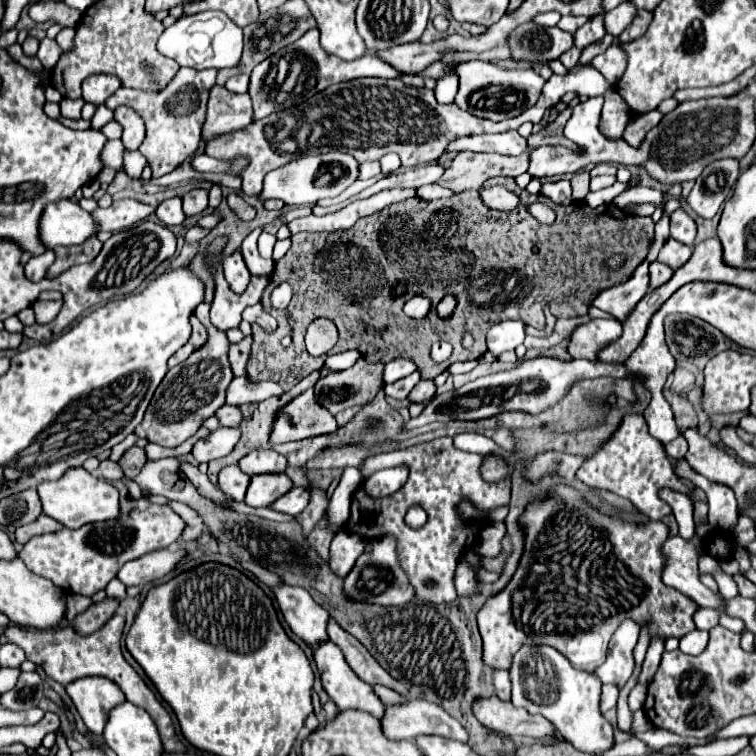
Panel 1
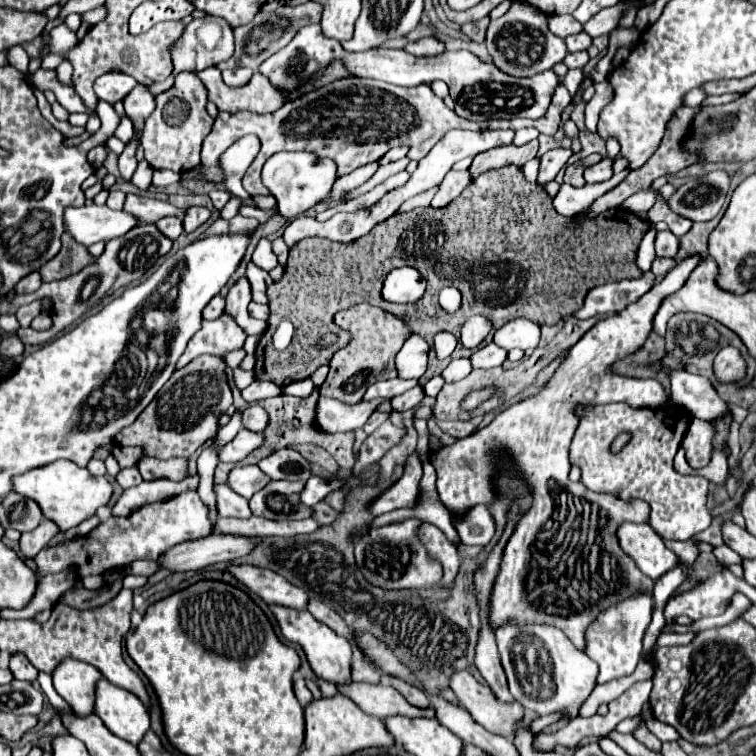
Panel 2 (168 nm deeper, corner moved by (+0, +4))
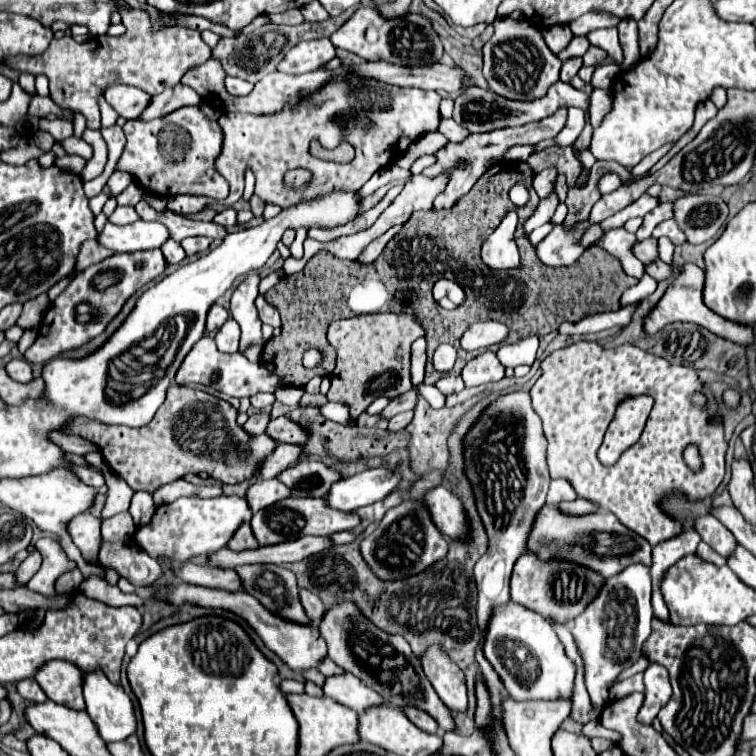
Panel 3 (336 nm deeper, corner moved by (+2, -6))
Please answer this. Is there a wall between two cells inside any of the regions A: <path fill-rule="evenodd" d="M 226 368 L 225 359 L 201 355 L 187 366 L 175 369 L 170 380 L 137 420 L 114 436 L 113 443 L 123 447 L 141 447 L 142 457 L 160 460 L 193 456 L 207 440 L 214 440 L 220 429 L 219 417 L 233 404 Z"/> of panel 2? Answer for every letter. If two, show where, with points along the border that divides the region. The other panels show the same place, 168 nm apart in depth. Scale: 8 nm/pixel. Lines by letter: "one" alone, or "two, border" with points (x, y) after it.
A: one

